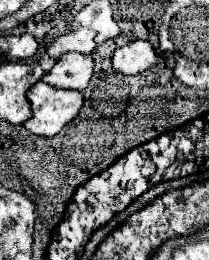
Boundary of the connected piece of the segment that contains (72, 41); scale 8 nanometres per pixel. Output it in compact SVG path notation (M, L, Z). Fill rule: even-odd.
M80 28L74 32L68 32L60 36L52 46L46 50L46 54L40 58L40 66L44 72L50 72L50 68L56 64L56 60L64 52L80 52L80 54L94 54L96 42L94 42L96 32L90 28Z

